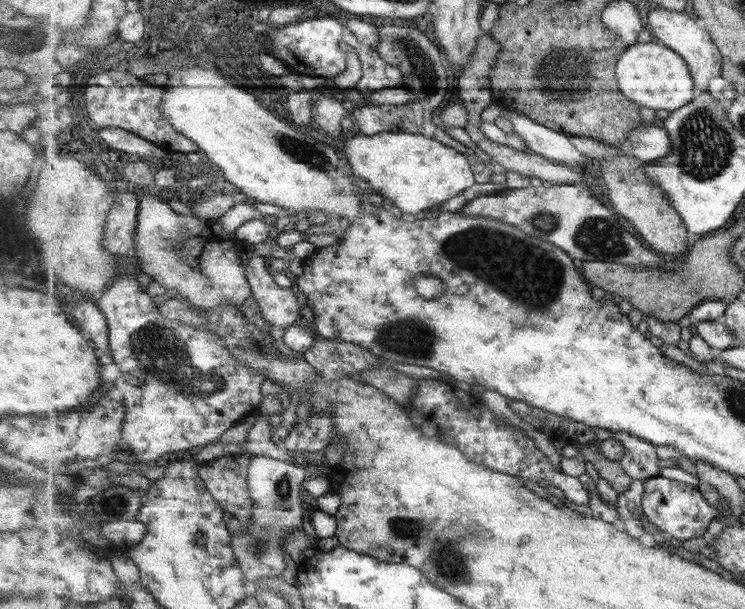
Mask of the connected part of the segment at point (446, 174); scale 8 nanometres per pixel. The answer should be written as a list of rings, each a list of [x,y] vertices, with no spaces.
[[[381,132],[381,134],[374,134],[373,136],[367,136],[363,133],[360,136],[347,136],[342,151],[347,158],[348,164],[352,166],[355,177],[367,181],[375,191],[379,190],[379,192],[385,196],[386,201],[387,198],[391,198],[403,212],[409,212],[409,216],[421,216],[421,211],[424,211],[425,213],[429,213],[429,211],[430,213],[435,212],[444,202],[451,200],[451,198],[455,198],[457,194],[461,194],[464,190],[467,190],[467,188],[471,188],[473,184],[477,184],[473,168],[471,168],[466,154],[463,154],[462,151],[455,150],[455,147],[445,146],[442,142],[439,142],[434,138],[427,138],[422,134],[411,134],[410,132]]]

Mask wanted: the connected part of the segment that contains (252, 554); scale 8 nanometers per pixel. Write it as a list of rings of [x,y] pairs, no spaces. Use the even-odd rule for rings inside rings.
[[[269,456],[251,457],[248,467],[247,481],[249,483],[251,498],[254,500],[254,510],[252,510],[252,520],[245,522],[246,530],[240,534],[232,535],[232,547],[238,556],[238,561],[244,570],[250,585],[259,579],[265,577],[276,577],[285,572],[287,562],[283,560],[284,546],[282,542],[295,529],[301,527],[303,522],[310,521],[307,516],[307,501],[303,501],[303,482],[307,479],[307,471],[305,468],[294,465],[293,463],[276,460]]]

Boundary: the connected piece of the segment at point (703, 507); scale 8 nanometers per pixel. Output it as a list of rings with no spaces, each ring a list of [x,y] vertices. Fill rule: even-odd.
[[[657,475],[645,479],[645,492],[642,496],[642,507],[649,522],[652,522],[666,537],[676,540],[691,540],[708,534],[711,522],[720,514],[704,496],[698,487],[671,480]]]

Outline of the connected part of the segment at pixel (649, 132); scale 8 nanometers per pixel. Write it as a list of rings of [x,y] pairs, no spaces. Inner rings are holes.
[[[661,123],[639,126],[629,133],[628,139],[613,146],[619,155],[631,156],[645,163],[653,163],[671,152],[671,137]]]

